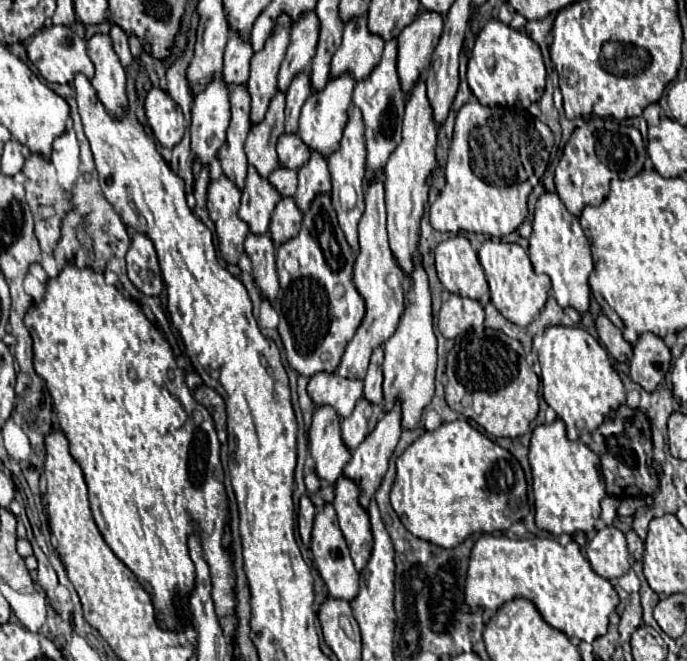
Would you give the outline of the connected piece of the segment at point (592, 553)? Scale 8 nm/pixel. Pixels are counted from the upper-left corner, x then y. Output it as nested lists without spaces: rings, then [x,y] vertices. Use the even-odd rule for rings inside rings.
[[[604,527],[586,547],[588,561],[592,569],[604,579],[618,579],[630,571],[630,555],[626,547],[626,537],[616,527]]]

